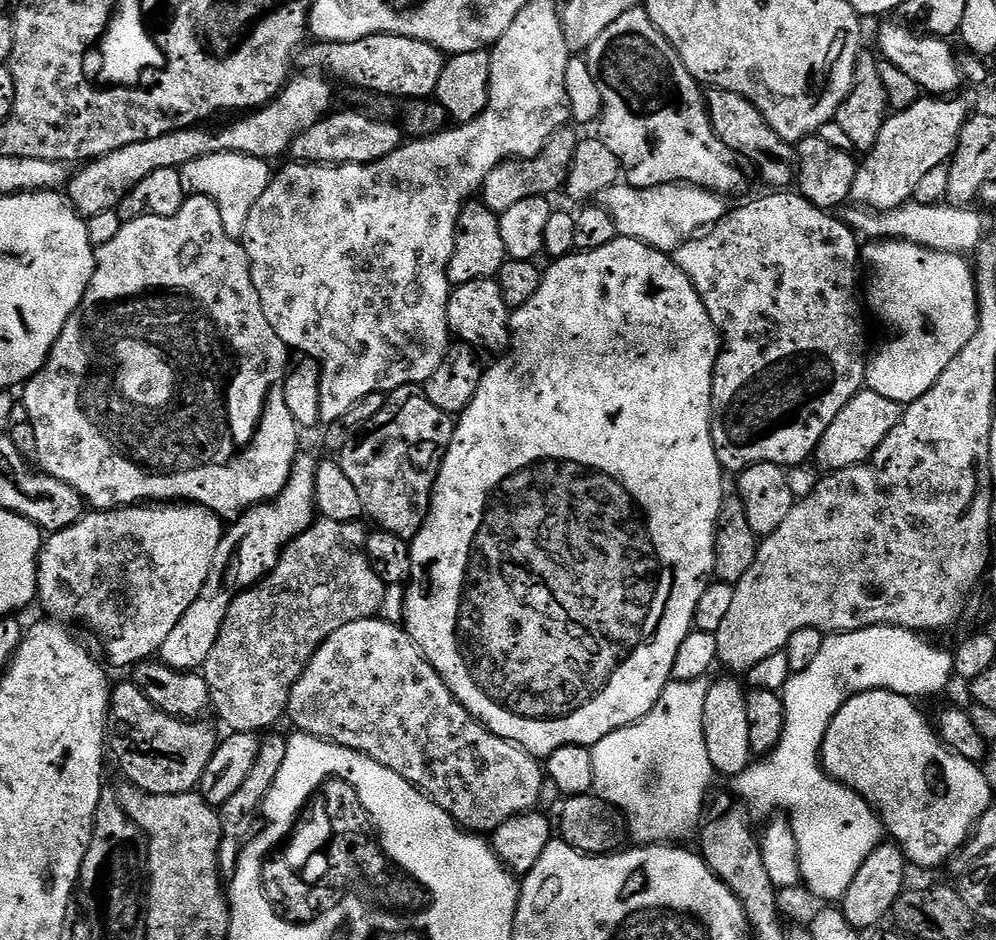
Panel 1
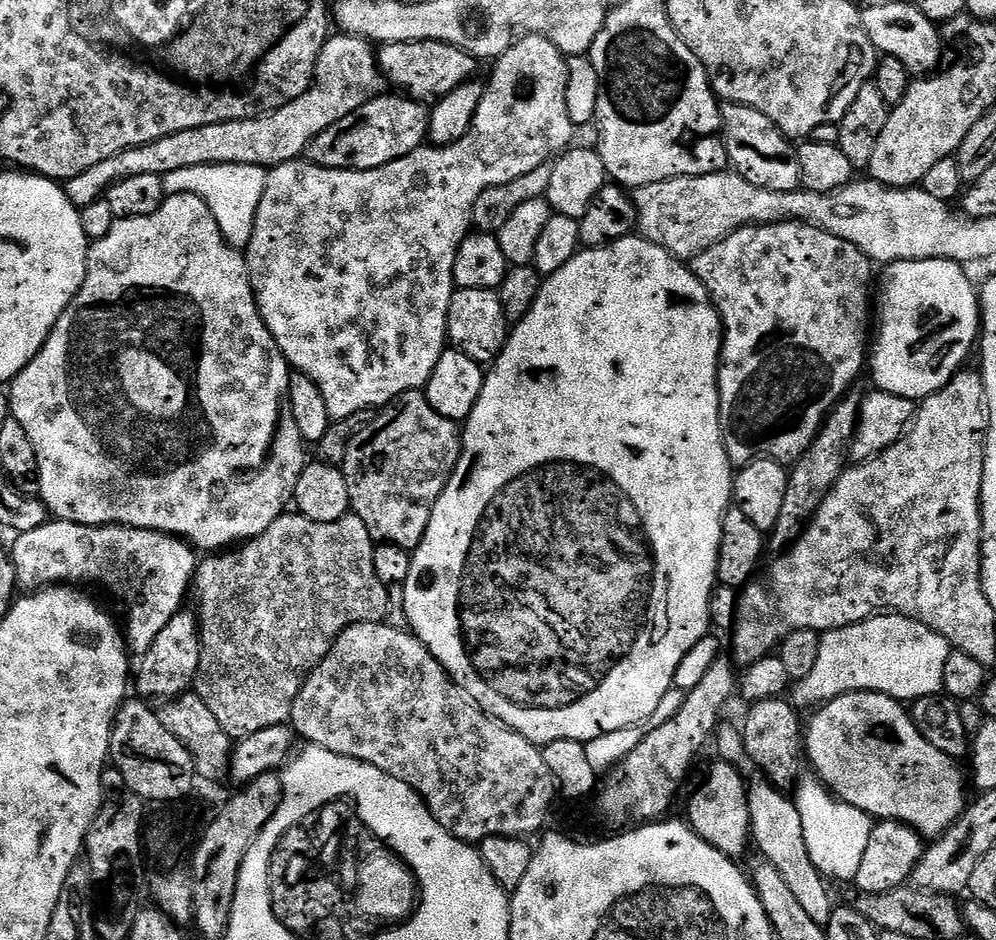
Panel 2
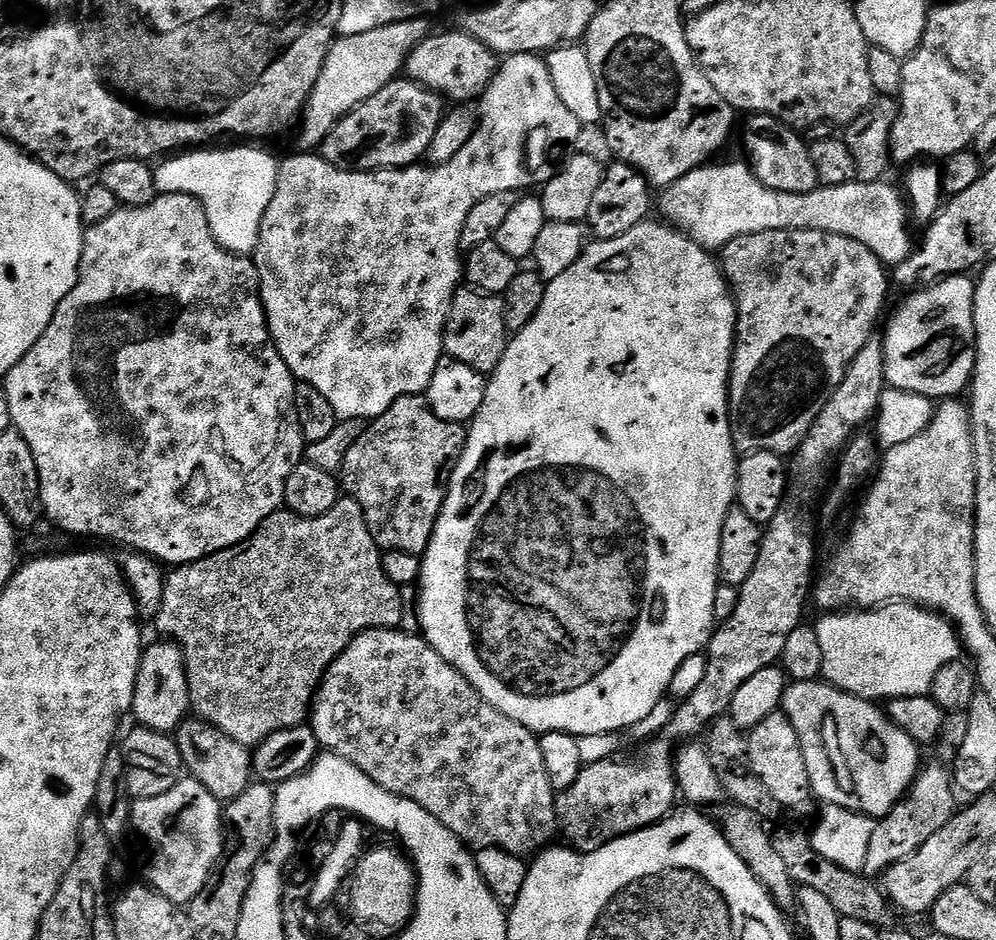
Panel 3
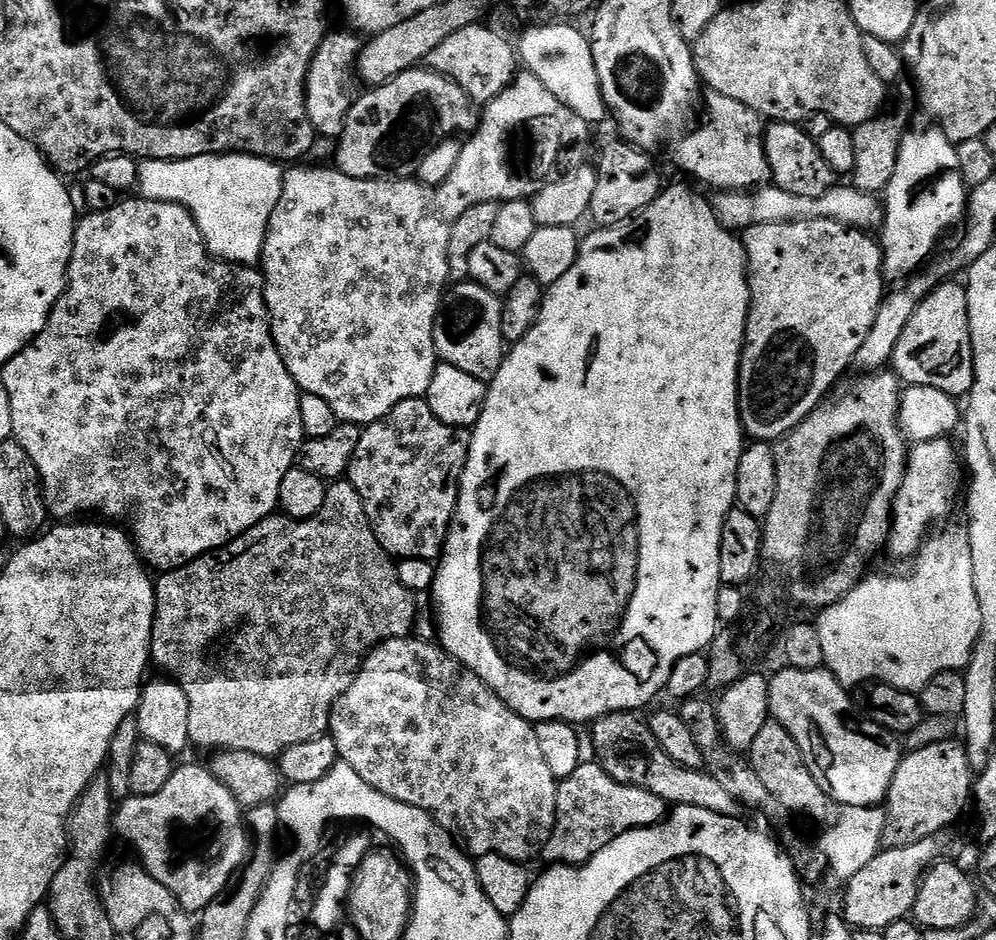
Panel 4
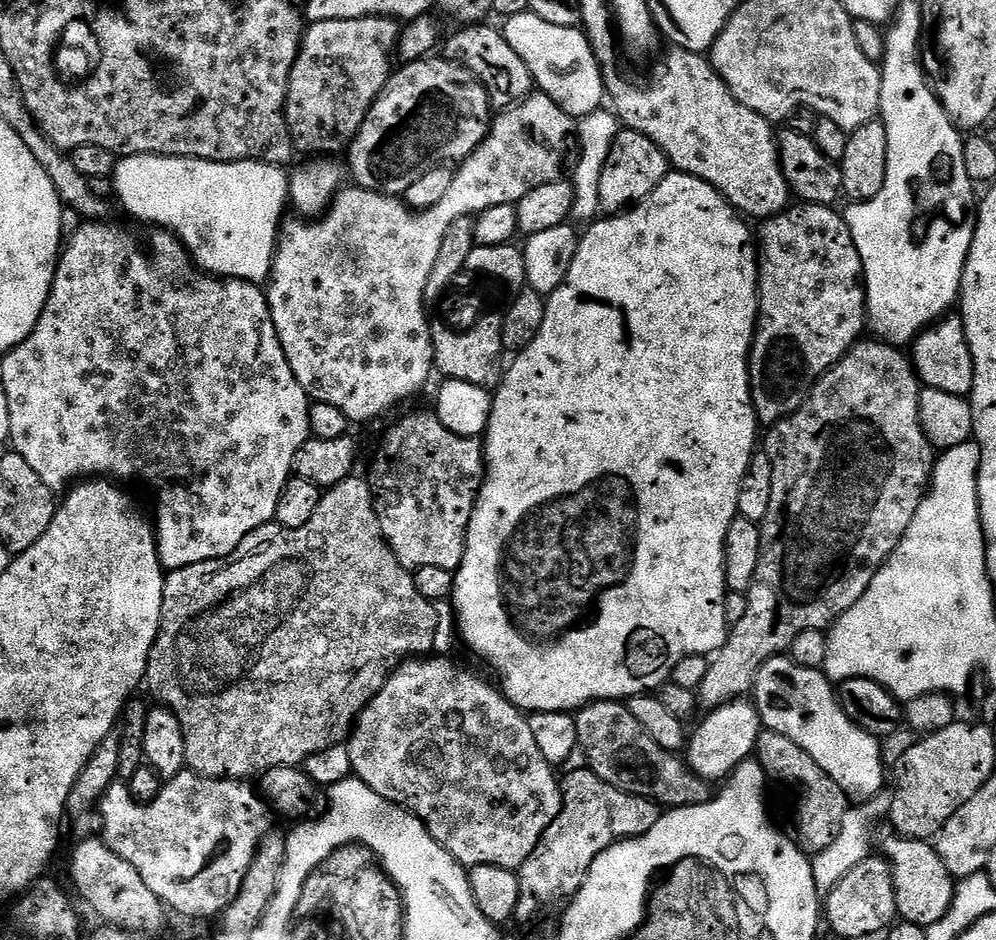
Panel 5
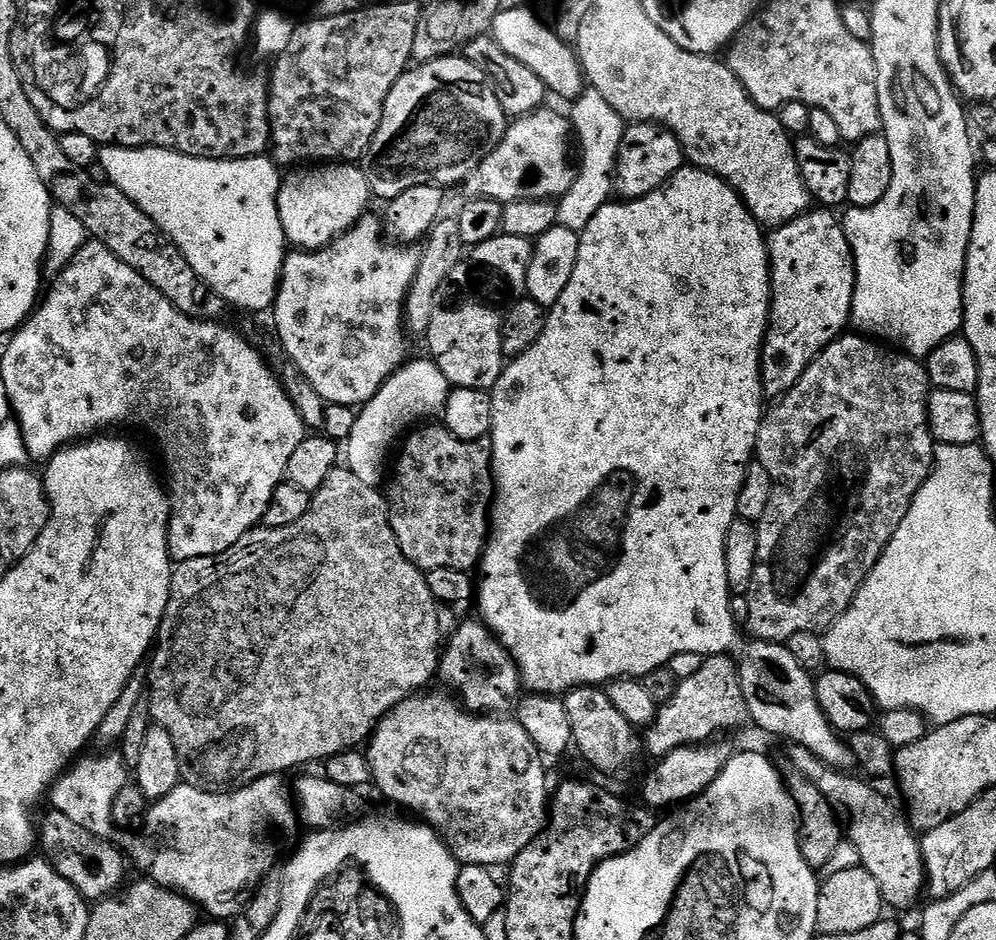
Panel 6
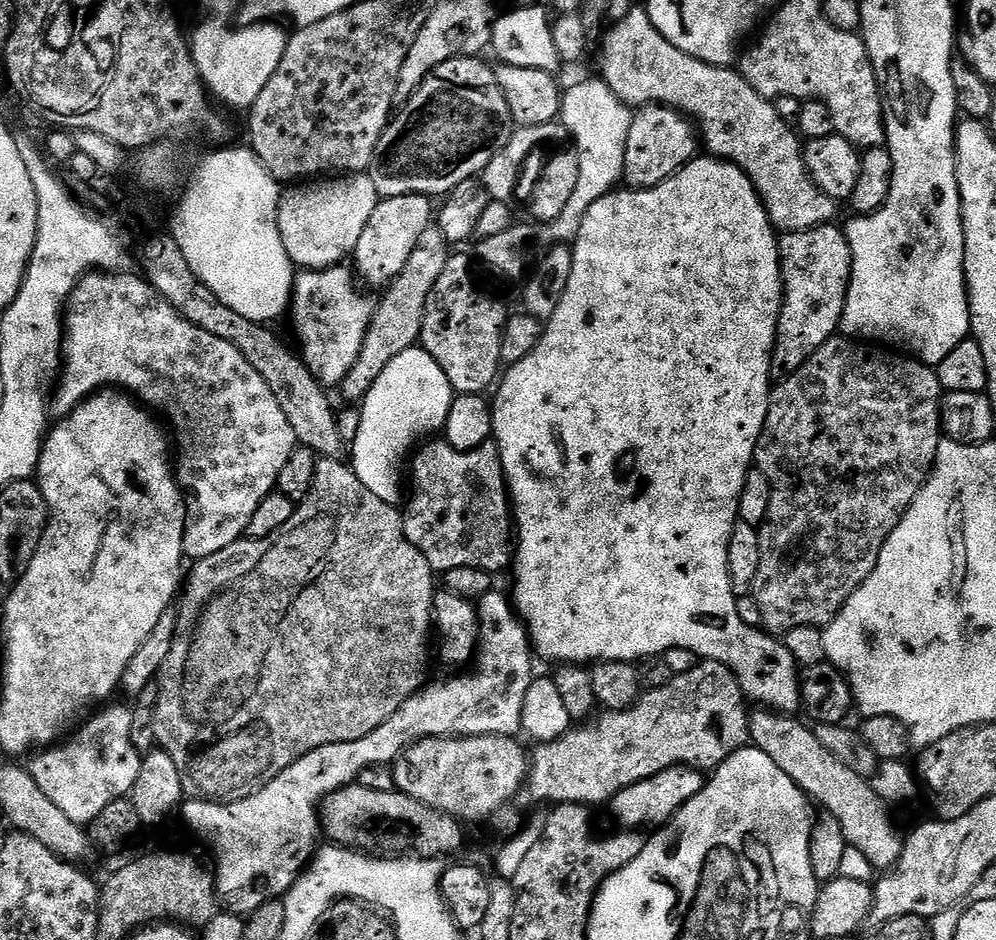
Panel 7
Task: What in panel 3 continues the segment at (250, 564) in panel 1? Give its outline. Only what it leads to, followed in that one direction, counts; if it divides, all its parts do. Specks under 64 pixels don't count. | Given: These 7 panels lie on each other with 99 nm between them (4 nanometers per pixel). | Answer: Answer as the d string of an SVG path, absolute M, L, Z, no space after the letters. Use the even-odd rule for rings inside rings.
M164 638L159 642L161 644L152 644L149 648L147 645L143 649L130 712L136 715L137 725L172 734L183 720L189 719L192 695L188 689L184 651L171 639Z

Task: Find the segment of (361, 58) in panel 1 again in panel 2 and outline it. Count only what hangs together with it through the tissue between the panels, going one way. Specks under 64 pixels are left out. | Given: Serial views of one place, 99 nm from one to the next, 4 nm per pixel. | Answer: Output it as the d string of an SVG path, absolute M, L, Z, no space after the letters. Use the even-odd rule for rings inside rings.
M398 42L385 44L379 49L378 63L385 81L397 84L397 89L403 90L414 100L435 102L441 96L450 94L459 84L475 77L478 61L469 52L464 52L458 46L450 46L446 42Z

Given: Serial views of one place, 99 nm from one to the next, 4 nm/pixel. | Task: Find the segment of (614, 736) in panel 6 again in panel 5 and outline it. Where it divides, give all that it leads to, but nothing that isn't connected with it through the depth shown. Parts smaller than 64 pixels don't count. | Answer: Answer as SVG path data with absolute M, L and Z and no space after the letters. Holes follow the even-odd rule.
M594 700L591 704L584 705L575 713L576 725L578 726L578 748L586 759L587 767L592 769L602 782L606 782L609 788L617 788L623 792L628 792L631 796L651 797L657 805L671 806L672 808L682 808L685 804L704 804L710 799L709 785L700 777L695 776L689 769L687 763L677 753L668 752L630 714L627 703L619 700Z

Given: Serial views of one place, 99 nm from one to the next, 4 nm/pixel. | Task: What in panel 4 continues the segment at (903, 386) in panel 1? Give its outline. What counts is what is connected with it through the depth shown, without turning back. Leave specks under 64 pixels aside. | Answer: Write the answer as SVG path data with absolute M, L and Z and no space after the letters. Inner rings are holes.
M960 282L940 284L916 307L910 322L906 322L906 330L902 330L902 338L898 338L890 368L905 385L926 386L964 398L974 386L974 350L970 342L968 290L963 283L956 283Z

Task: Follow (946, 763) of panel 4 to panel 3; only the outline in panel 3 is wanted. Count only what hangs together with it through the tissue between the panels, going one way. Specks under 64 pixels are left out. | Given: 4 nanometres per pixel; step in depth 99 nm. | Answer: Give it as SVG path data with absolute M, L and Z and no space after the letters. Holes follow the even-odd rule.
M925 763L908 793L886 815L875 821L866 852L864 872L883 874L890 866L902 862L902 858L910 858L910 854L914 854L914 850L918 850L926 838L942 830L942 826L946 826L946 822L950 822L950 818L958 811L955 795L953 773L949 769L947 772L940 764Z

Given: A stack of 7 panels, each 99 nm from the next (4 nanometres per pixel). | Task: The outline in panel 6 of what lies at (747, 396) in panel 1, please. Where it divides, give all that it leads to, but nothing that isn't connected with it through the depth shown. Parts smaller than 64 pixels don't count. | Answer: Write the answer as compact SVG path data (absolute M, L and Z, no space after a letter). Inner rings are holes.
M809 210L804 215L794 218L794 222L786 222L780 228L771 229L770 235L767 237L768 262L772 266L772 315L768 322L768 335L764 337L764 350L760 362L760 377L764 382L765 397L779 398L785 396L800 381L802 374L806 374L806 370L814 360L835 340L839 340L841 336L849 331L852 303L856 293L856 260L852 256L852 247L844 233L841 217L836 215L837 213L832 210Z

